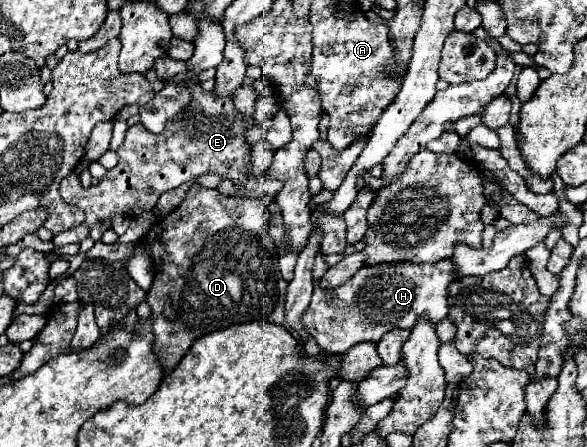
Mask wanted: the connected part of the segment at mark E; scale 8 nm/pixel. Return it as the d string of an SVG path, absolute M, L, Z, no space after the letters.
M198 81L188 83L188 89L192 95L188 107L176 119L170 119L162 133L154 135L142 123L128 129L124 143L118 147L118 165L110 169L98 185L84 189L74 171L60 183L62 199L86 213L90 239L100 241L102 233L110 229L114 215L134 219L144 211L152 211L162 193L182 183L196 181L204 173L218 173L220 179L230 179L238 187L234 197L266 199L268 205L274 201L280 183L268 179L268 175L250 175L252 147L246 141L246 117L236 111L234 101L216 99L216 95L204 91Z

